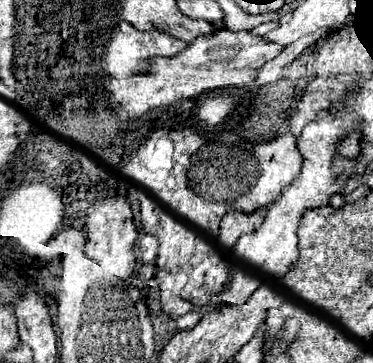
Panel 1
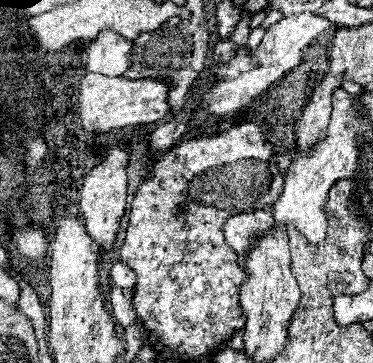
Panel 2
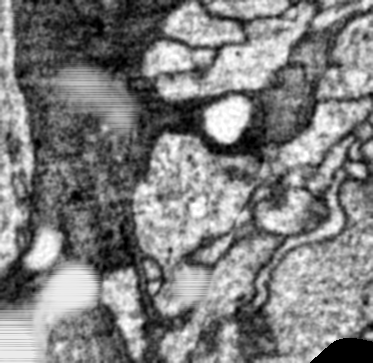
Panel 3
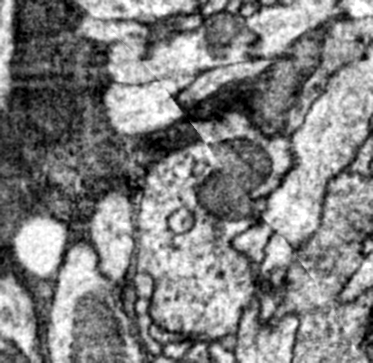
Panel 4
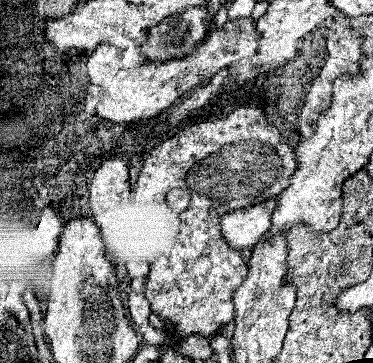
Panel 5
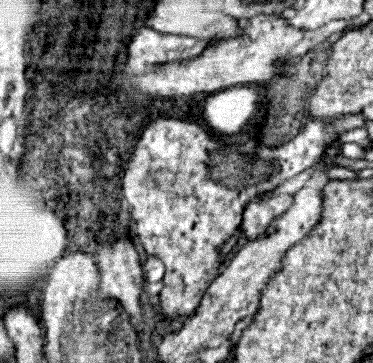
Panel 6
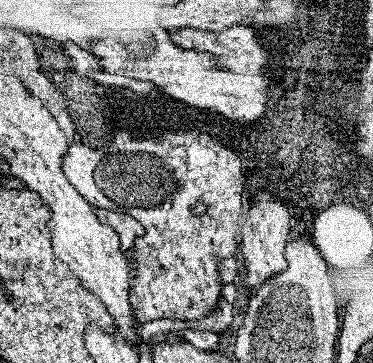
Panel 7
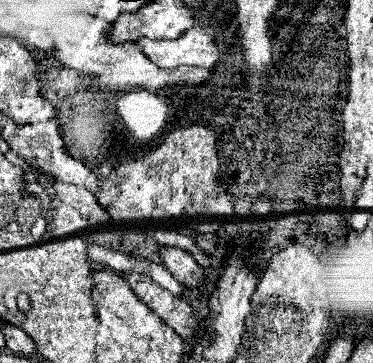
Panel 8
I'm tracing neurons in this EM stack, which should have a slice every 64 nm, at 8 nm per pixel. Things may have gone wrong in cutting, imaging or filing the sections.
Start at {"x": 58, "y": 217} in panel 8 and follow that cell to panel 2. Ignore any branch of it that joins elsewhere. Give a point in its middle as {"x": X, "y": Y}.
{"x": 239, "y": 231}

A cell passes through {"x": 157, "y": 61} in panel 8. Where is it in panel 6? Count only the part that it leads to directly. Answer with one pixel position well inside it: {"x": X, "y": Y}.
{"x": 148, "y": 48}

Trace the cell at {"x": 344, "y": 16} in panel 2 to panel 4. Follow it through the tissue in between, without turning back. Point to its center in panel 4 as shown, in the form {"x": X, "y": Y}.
{"x": 365, "y": 6}

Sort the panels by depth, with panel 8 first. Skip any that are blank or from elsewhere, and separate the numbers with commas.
8, 3, 6, 1, 7, 4, 5, 2

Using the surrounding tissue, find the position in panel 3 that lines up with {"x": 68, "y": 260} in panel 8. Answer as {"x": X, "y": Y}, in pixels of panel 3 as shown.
{"x": 315, "y": 263}

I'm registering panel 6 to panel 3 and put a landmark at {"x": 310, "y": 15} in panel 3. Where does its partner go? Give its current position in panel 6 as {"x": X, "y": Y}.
{"x": 309, "y": 28}

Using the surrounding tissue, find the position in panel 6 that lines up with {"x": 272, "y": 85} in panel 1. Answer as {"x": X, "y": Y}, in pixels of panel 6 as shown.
{"x": 285, "y": 81}

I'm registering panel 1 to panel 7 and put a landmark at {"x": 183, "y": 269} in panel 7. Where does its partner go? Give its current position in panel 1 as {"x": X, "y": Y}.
{"x": 188, "y": 245}

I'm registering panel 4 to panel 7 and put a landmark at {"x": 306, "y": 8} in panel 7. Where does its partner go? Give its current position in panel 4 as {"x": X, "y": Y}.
{"x": 80, "y": 15}

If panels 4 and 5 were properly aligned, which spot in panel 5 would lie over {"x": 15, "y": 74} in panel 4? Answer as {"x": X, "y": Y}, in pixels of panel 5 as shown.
{"x": 5, "y": 74}

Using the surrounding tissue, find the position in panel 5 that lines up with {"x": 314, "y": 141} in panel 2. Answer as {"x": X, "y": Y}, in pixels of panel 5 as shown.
{"x": 319, "y": 138}

